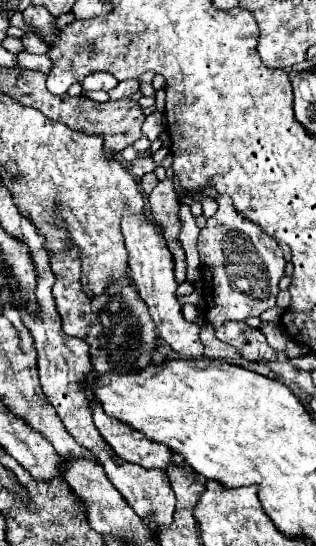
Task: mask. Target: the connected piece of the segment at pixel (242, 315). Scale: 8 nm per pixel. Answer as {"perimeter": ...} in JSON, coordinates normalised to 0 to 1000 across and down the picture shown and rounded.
{"perimeter":[[[722,359],[690,366],[696,381],[684,396],[658,399],[652,414],[633,421],[627,432],[627,462],[633,462],[633,491],[646,502],[646,553],[652,571],[646,582],[671,601],[696,601],[722,586],[772,590],[797,579],[823,579],[835,568],[873,560],[873,538],[880,538],[880,516],[899,505],[905,476],[892,469],[892,458],[880,454],[873,440],[829,425],[829,418],[785,399],[759,396],[759,388],[734,377],[734,366]]]}

